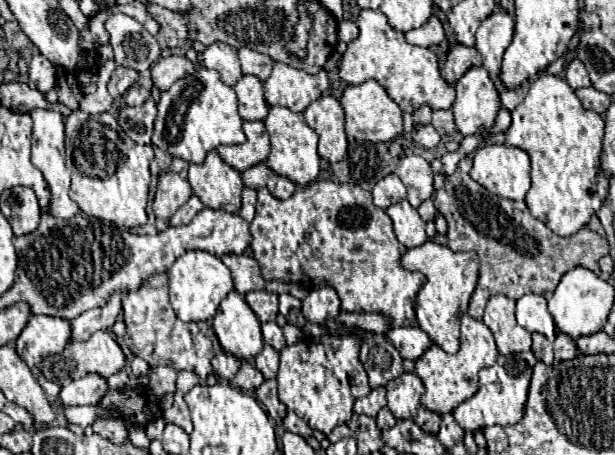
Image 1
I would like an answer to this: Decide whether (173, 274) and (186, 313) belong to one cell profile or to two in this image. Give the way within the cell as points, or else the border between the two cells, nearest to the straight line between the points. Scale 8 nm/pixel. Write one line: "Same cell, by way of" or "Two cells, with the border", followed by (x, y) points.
Same cell, by way of (184, 294)

